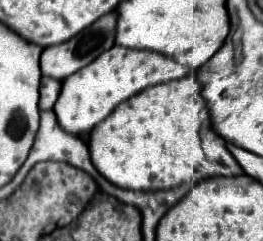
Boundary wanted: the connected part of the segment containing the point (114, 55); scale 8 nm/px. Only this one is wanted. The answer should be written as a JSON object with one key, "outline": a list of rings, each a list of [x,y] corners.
{"outline":[[[115,44],[111,50],[105,50],[101,58],[95,58],[89,66],[85,66],[85,70],[71,74],[63,82],[63,88],[61,88],[59,100],[53,106],[53,112],[57,114],[57,122],[61,124],[65,132],[79,136],[81,132],[91,132],[101,120],[105,120],[115,110],[119,102],[131,98],[143,88],[177,80],[187,74],[189,74],[189,68],[181,66],[179,62],[173,62],[171,58],[165,58],[149,50],[129,50]]]}

